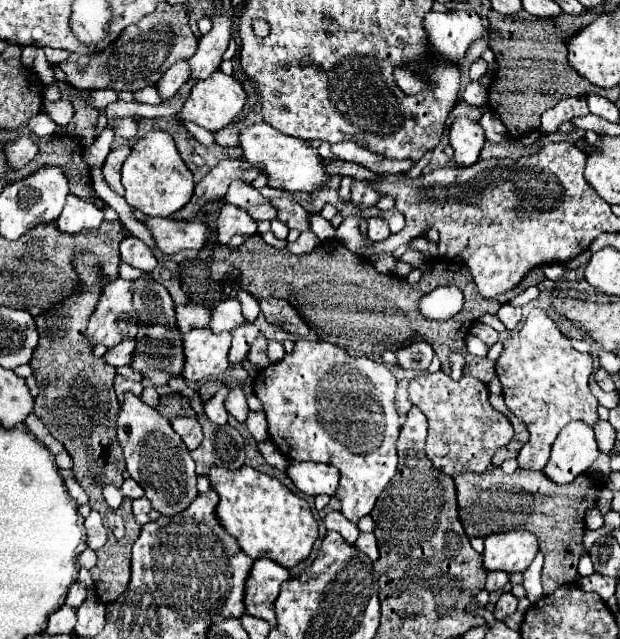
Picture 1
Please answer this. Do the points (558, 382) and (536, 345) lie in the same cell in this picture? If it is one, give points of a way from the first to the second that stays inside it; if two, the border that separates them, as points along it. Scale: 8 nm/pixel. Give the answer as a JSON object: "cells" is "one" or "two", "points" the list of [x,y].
{"cells":"one","points":[[545,363]]}

